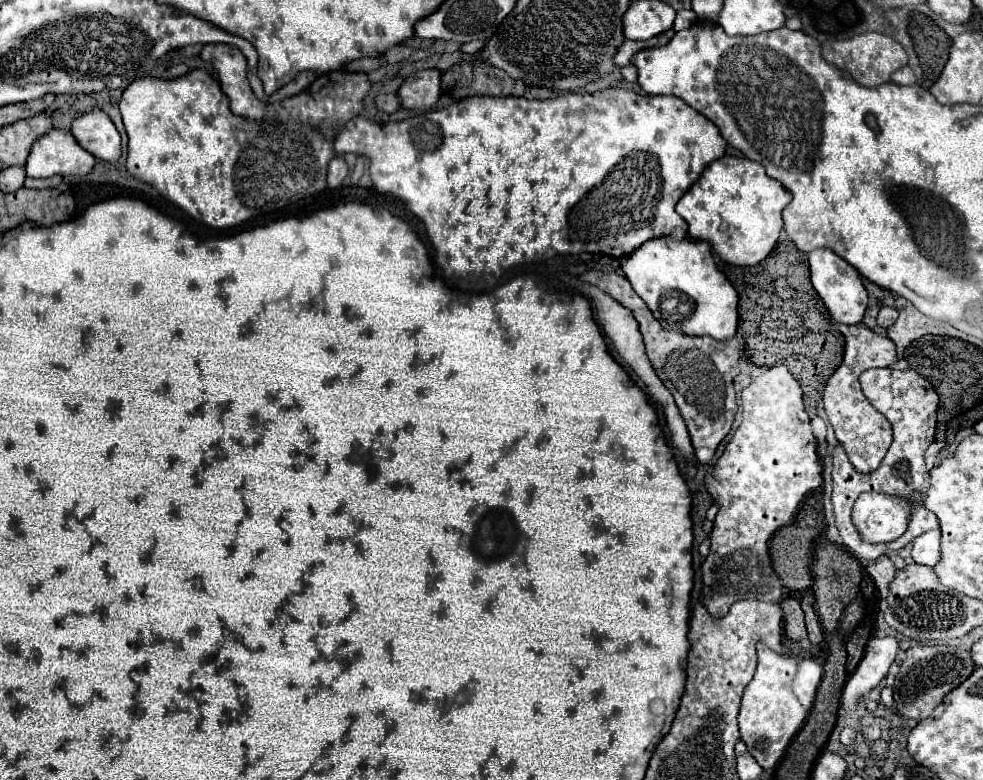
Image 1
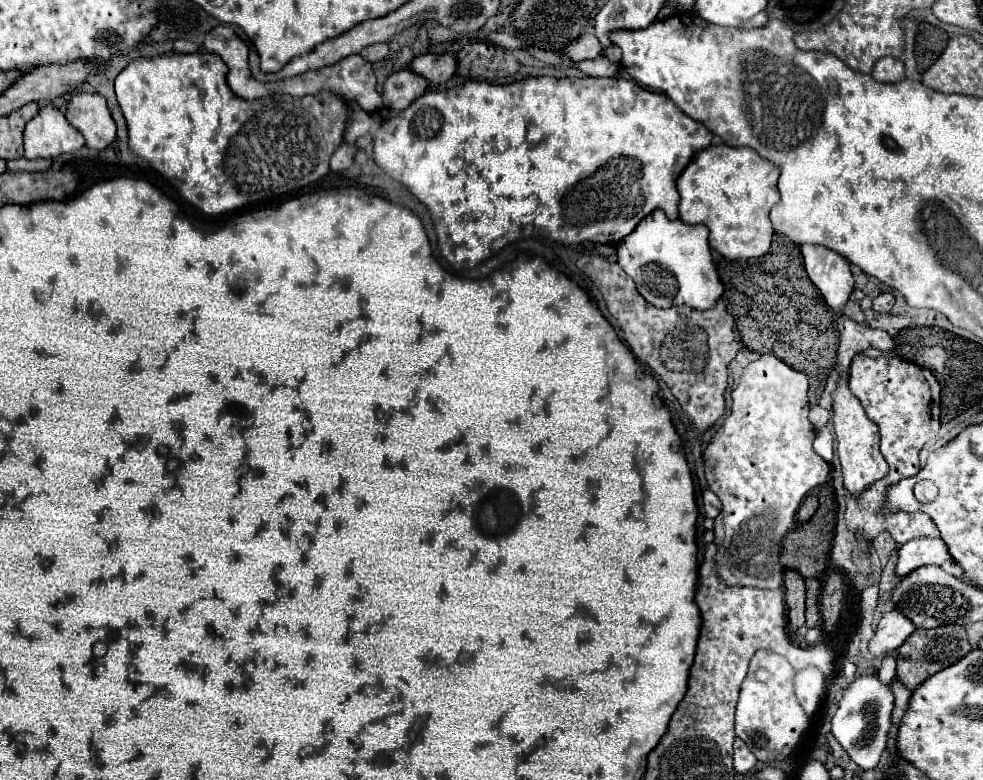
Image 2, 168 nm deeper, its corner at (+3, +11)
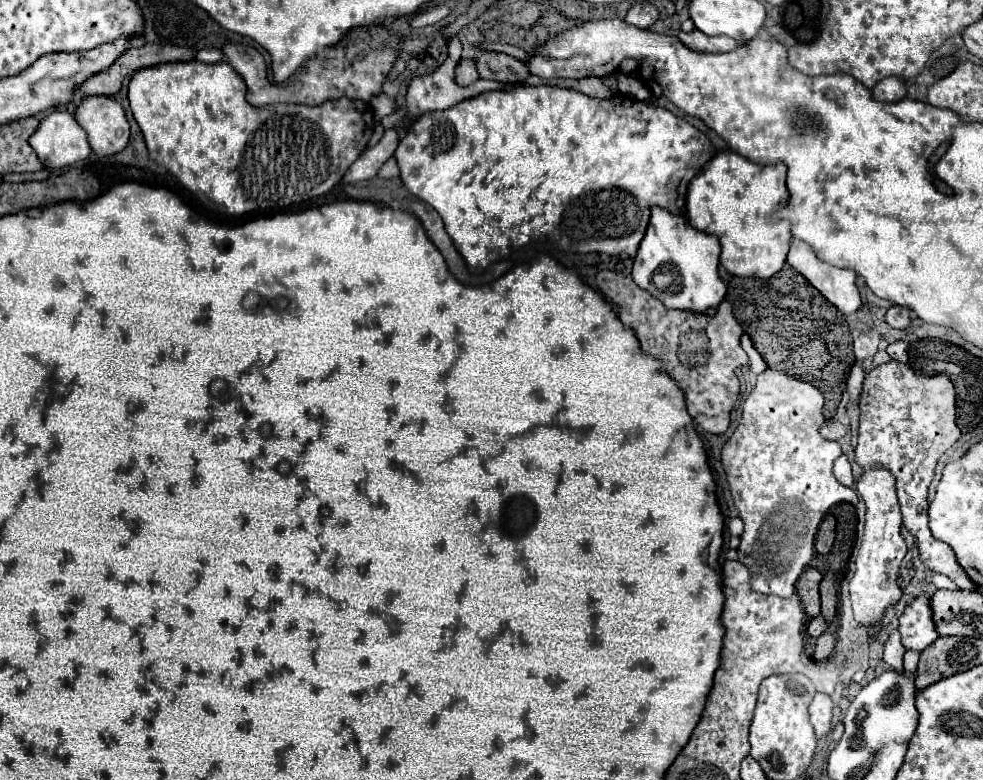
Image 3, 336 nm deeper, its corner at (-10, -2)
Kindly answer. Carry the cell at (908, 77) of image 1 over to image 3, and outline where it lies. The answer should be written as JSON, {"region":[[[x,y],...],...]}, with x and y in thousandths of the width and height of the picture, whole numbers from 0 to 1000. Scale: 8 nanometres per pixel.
{"region":[[[914,99],[897,101],[897,106],[887,114],[887,122],[893,129],[916,129],[918,124],[922,124],[922,104]]]}

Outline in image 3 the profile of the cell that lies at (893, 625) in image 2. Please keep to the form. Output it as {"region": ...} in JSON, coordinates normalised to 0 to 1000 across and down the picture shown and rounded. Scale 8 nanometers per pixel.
{"region":[[[934,765],[916,788],[914,809],[918,814],[918,827],[928,835],[940,835],[954,819],[954,812],[948,799],[946,771],[942,765]]]}

